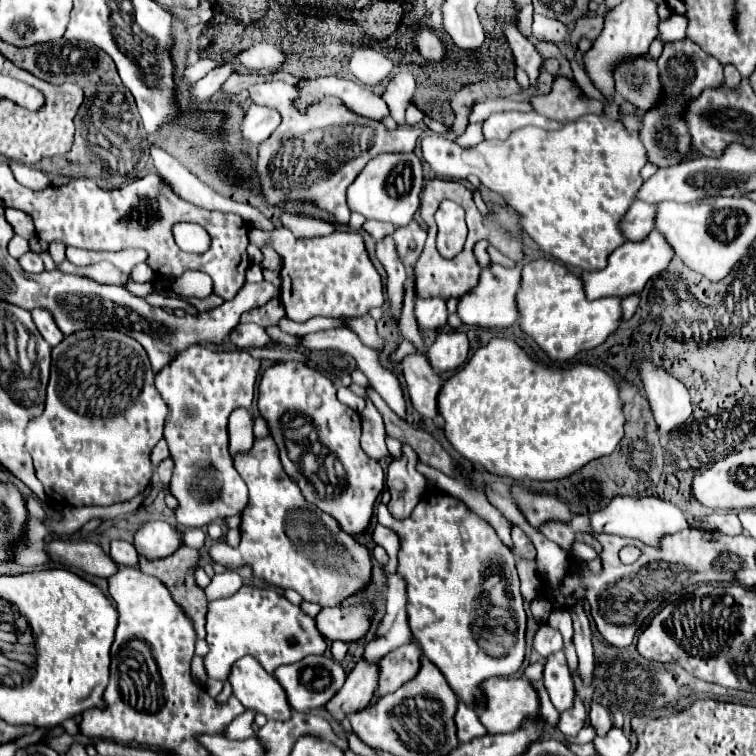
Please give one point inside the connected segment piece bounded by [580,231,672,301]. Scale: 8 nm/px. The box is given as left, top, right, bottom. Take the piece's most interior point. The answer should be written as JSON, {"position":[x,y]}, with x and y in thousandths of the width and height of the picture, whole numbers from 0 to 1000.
{"position":[832,353]}

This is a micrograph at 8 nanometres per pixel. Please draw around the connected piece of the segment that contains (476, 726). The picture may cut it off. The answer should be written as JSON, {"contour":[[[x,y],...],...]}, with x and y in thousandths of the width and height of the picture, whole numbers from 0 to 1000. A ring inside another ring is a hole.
{"contour":[[[606,927],[603,959],[606,959],[606,978],[608,978],[608,983],[619,983],[624,978],[646,972],[646,964],[635,956],[630,940],[624,940],[622,935],[614,935],[614,930],[608,930],[608,927]]]}

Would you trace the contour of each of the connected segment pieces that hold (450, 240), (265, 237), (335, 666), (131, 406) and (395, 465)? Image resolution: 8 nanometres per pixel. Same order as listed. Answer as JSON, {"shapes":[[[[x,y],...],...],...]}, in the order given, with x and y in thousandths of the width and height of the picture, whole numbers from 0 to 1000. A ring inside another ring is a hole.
{"shapes":[[[[585,266],[577,279],[577,295],[579,295],[577,324],[582,337],[590,343],[603,340],[616,319],[614,276],[601,266]]],[[[333,300],[333,321],[341,327],[360,327],[368,337],[376,329],[373,351],[373,385],[370,398],[378,417],[389,425],[407,425],[413,419],[471,419],[487,414],[489,406],[508,401],[505,369],[492,353],[481,319],[474,308],[440,307],[431,313],[394,316],[378,300],[360,300],[354,306]],[[426,332],[426,335],[421,335]],[[426,337],[426,343],[421,340]]],[[[407,866],[405,872],[394,877],[368,882],[362,888],[362,896],[370,901],[370,906],[376,906],[384,935],[394,943],[407,943],[407,940],[426,935],[439,919],[450,914],[450,909],[458,901],[458,888],[442,872],[434,872],[429,866]]],[[[111,435],[111,438],[101,438],[95,443],[90,443],[79,456],[74,456],[69,462],[69,488],[66,488],[66,507],[61,513],[61,538],[58,546],[48,554],[42,554],[42,560],[37,560],[34,565],[34,594],[45,607],[45,620],[48,620],[48,631],[56,636],[61,655],[82,668],[151,668],[151,665],[161,665],[161,663],[172,663],[180,655],[190,652],[198,642],[198,634],[204,628],[204,612],[198,610],[198,599],[204,594],[204,589],[214,581],[214,565],[217,565],[217,554],[222,549],[222,538],[220,533],[212,528],[206,512],[204,512],[204,493],[196,478],[196,470],[190,464],[190,459],[169,446],[167,440],[159,438],[148,438],[148,435]]],[[[534,589],[534,602],[513,615],[513,647],[516,647],[516,665],[513,676],[521,687],[534,687],[545,679],[550,665],[558,660],[563,634],[550,623],[553,604],[550,599]]]]}

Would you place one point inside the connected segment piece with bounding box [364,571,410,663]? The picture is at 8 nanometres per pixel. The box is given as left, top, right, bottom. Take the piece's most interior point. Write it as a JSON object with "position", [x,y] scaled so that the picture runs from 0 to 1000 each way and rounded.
{"position":[520,835]}

